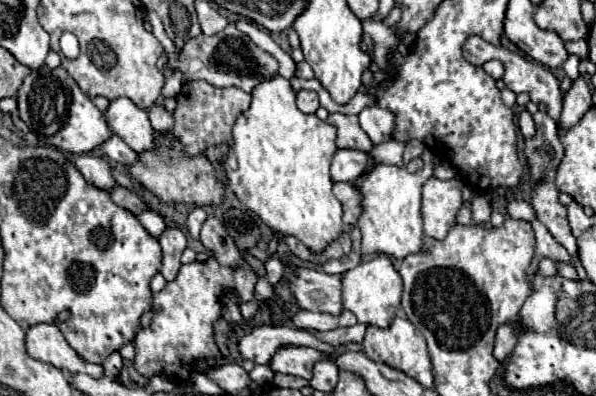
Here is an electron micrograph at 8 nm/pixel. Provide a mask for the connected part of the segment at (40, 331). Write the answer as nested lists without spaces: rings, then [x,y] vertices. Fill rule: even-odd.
[[[37,324],[27,330],[27,352],[31,358],[41,360],[45,364],[53,364],[55,368],[69,374],[89,374],[93,378],[103,376],[101,364],[85,362],[63,338],[55,324]]]

